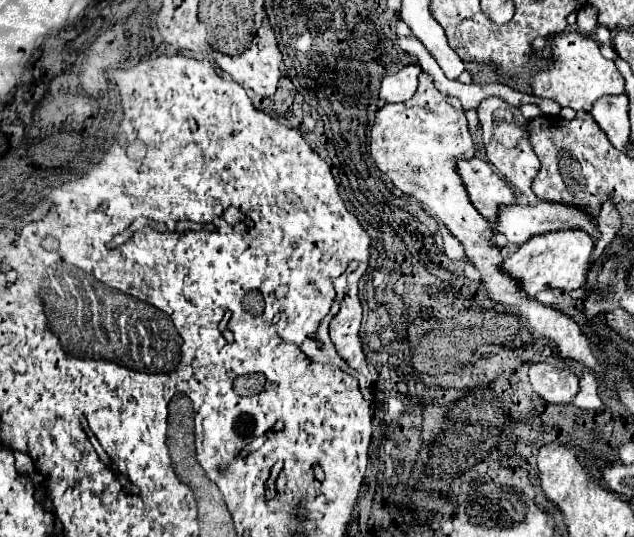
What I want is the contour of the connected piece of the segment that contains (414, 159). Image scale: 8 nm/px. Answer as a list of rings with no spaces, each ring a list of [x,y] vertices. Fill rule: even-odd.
[[[421,72],[419,88],[411,100],[403,104],[385,104],[377,110],[369,148],[375,166],[391,178],[395,188],[405,192],[407,196],[417,198],[425,212],[439,218],[463,244],[467,258],[479,270],[483,278],[483,288],[495,304],[517,308],[517,312],[521,312],[539,334],[551,338],[557,344],[561,358],[575,358],[591,370],[607,370],[607,364],[597,358],[591,338],[579,330],[575,320],[567,318],[551,306],[543,306],[521,294],[513,278],[507,278],[507,274],[499,274],[501,260],[499,248],[491,242],[491,224],[487,224],[487,220],[475,210],[475,206],[471,206],[465,186],[455,174],[455,162],[459,158],[475,156],[475,144],[467,130],[465,110],[455,96],[439,92],[433,84],[433,78],[427,72]]]

